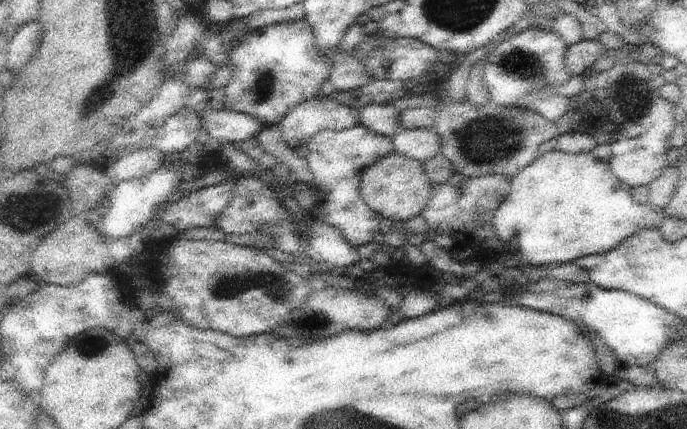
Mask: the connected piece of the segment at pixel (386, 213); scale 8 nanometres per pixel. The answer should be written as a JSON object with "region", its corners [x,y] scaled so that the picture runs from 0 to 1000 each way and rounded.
{"region":[[[576,354],[550,368],[544,382],[534,387],[524,420],[524,443],[533,476],[572,522],[587,522],[597,508],[613,501],[629,466],[629,441],[629,427],[617,401],[616,380]]]}

